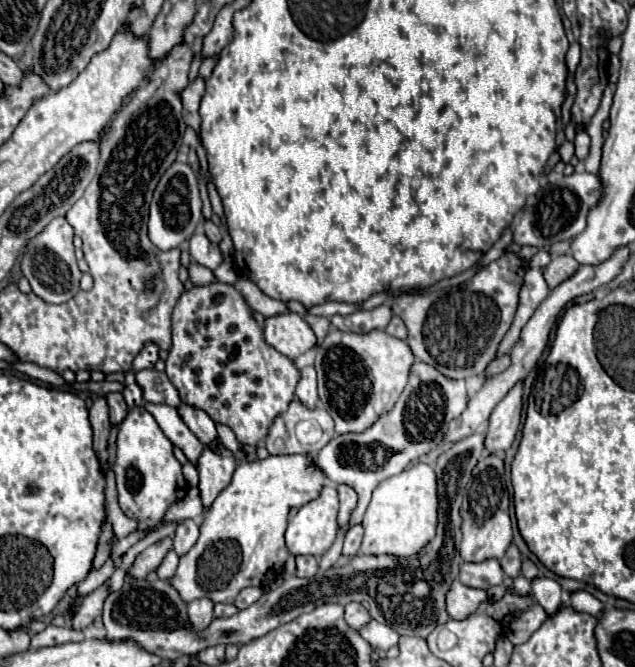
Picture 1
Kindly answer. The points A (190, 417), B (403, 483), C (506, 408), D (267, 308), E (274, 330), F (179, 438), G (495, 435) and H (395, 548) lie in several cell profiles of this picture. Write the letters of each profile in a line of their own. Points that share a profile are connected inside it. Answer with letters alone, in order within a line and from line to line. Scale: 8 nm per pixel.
A
B H
C G
D
E
F

